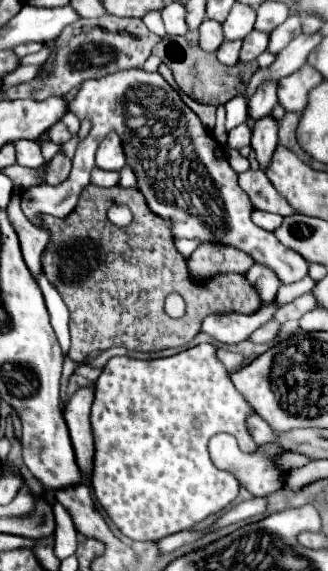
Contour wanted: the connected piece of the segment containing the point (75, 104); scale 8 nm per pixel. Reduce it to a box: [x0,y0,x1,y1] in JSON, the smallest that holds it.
[22,69,308,283]

